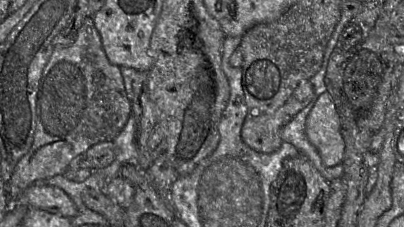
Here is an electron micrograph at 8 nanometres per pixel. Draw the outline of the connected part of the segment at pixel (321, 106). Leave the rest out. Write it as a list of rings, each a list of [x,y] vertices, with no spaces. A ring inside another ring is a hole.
[[[328,92],[319,96],[309,112],[305,132],[326,167],[342,163],[345,143],[341,134],[339,116]]]

